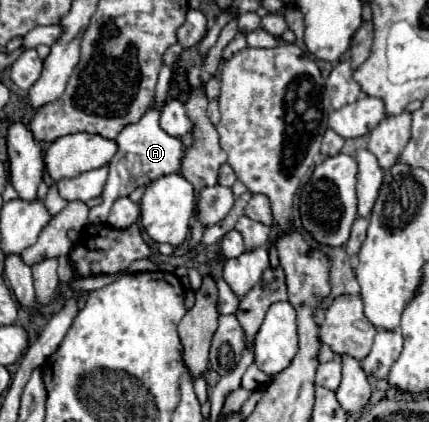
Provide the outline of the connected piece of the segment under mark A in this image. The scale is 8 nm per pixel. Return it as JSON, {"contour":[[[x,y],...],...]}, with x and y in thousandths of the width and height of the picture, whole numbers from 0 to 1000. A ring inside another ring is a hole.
{"contour":[[[382,156],[373,166],[373,185],[368,185],[368,204],[364,204],[364,246],[326,280],[326,289],[294,299],[280,322],[270,327],[275,355],[266,365],[266,374],[256,379],[252,398],[252,431],[242,441],[238,455],[238,483],[210,493],[210,512],[205,512],[205,531],[242,531],[252,517],[252,502],[261,493],[261,483],[280,469],[280,464],[298,464],[303,455],[312,455],[322,441],[336,441],[382,412],[415,412],[424,398],[424,374],[429,374],[429,346],[420,327],[406,327],[396,318],[387,318],[373,294],[373,251],[387,242],[392,232],[392,209],[396,209],[396,185],[401,185],[406,156]]]}

